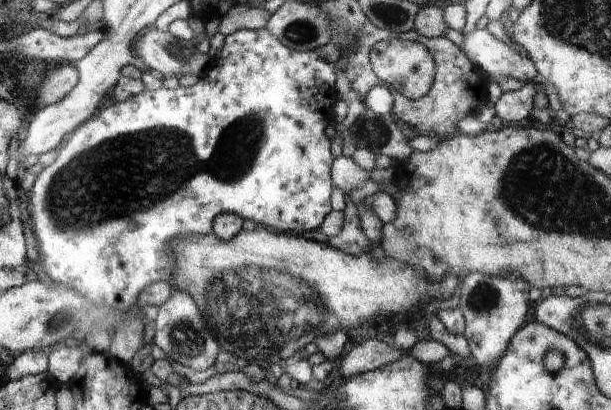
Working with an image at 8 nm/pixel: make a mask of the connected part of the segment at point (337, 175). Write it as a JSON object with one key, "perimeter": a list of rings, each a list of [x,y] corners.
{"perimeter":[[[344,156],[337,157],[332,162],[330,177],[333,186],[339,188],[344,195],[348,195],[350,191],[370,180],[369,172],[359,167],[352,158]]]}

